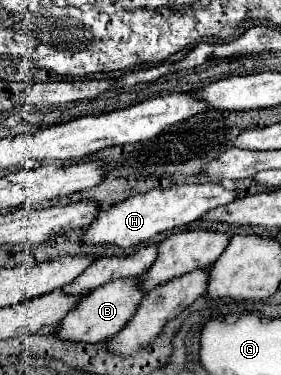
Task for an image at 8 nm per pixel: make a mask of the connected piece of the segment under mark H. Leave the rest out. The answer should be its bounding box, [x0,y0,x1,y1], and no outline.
[84,184,238,248]

